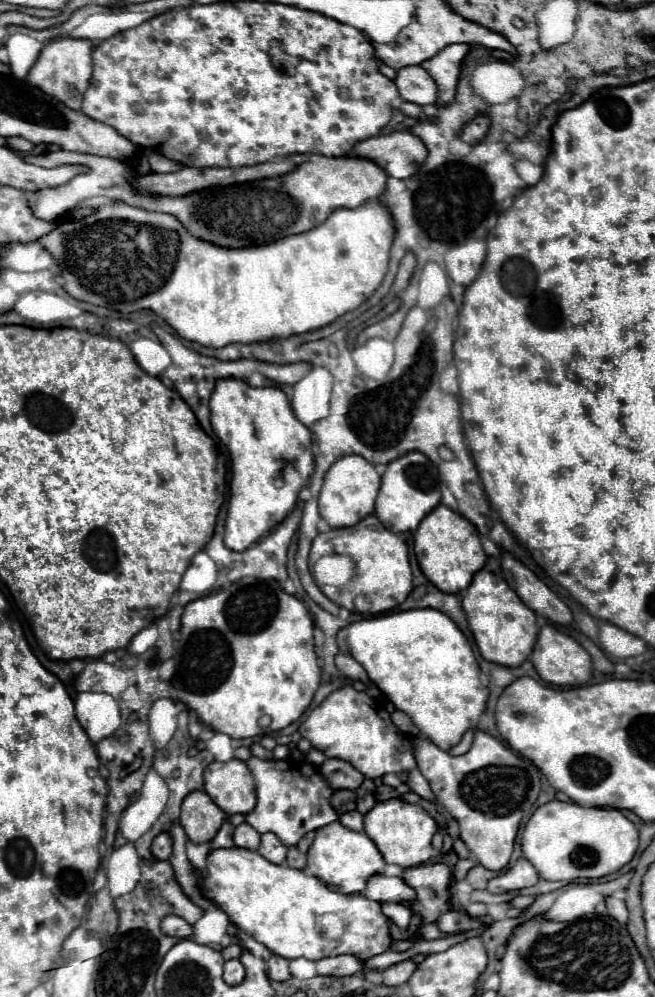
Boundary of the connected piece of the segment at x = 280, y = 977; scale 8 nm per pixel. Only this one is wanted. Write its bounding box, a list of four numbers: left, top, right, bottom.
[267,955,291,981]

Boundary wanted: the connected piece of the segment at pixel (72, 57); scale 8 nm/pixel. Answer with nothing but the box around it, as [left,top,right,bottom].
[27,37,93,111]

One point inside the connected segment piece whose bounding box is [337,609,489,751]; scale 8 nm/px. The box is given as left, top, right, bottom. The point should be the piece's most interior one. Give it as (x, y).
(419, 659)

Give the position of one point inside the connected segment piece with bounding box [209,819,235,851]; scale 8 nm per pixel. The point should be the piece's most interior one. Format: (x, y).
(224, 839)

